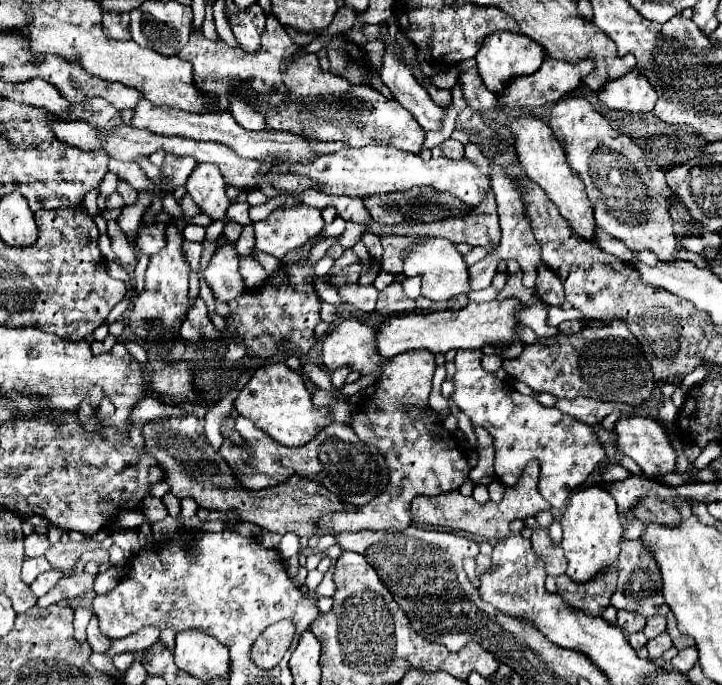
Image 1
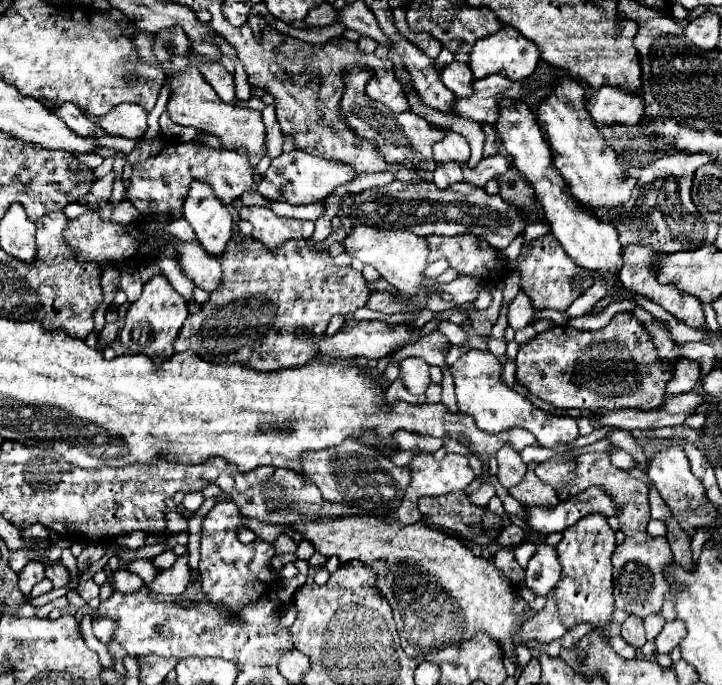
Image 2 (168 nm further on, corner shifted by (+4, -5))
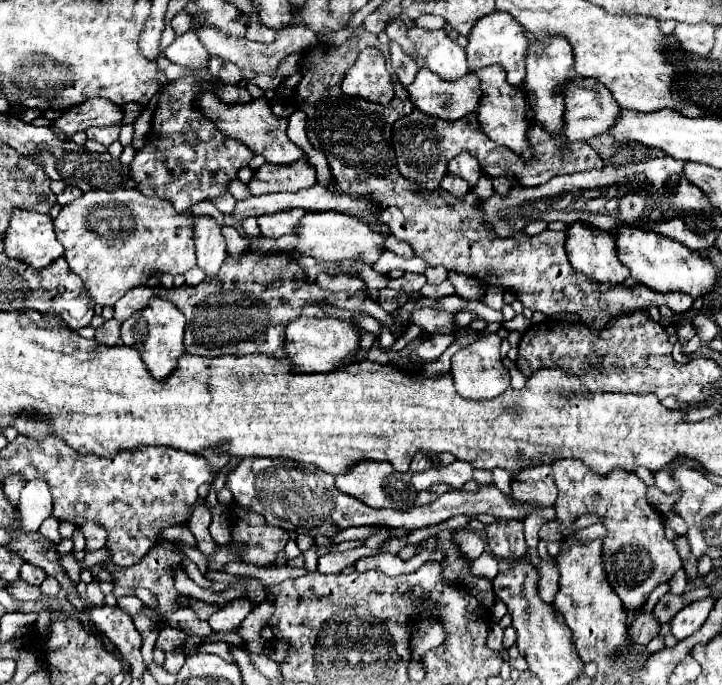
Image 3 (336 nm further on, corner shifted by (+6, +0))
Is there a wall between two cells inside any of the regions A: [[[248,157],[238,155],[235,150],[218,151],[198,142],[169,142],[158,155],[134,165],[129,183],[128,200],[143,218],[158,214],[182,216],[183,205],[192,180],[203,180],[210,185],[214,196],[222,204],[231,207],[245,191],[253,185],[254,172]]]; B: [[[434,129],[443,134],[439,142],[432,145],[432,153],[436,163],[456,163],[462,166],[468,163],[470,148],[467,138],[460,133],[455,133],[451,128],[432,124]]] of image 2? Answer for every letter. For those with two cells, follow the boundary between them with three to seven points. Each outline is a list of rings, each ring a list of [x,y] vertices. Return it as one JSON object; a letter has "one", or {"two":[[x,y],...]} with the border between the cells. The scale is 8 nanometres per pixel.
{"A":"one","B":"one"}

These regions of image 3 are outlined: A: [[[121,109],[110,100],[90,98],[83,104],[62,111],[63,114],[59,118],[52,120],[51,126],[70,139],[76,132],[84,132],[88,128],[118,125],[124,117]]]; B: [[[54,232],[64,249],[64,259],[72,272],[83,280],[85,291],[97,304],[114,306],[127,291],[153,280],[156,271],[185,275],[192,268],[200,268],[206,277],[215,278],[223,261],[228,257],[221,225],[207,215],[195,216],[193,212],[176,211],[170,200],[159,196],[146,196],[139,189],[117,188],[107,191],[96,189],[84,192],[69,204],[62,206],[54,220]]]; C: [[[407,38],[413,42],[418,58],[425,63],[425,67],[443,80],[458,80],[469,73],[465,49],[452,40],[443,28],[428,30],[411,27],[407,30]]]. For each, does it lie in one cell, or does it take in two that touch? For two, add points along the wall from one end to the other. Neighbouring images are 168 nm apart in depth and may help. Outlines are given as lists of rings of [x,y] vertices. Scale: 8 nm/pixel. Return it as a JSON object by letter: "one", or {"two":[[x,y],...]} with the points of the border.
{"A":"one","B":{"two":[[196,217],[192,231],[196,266]]},"C":"one"}

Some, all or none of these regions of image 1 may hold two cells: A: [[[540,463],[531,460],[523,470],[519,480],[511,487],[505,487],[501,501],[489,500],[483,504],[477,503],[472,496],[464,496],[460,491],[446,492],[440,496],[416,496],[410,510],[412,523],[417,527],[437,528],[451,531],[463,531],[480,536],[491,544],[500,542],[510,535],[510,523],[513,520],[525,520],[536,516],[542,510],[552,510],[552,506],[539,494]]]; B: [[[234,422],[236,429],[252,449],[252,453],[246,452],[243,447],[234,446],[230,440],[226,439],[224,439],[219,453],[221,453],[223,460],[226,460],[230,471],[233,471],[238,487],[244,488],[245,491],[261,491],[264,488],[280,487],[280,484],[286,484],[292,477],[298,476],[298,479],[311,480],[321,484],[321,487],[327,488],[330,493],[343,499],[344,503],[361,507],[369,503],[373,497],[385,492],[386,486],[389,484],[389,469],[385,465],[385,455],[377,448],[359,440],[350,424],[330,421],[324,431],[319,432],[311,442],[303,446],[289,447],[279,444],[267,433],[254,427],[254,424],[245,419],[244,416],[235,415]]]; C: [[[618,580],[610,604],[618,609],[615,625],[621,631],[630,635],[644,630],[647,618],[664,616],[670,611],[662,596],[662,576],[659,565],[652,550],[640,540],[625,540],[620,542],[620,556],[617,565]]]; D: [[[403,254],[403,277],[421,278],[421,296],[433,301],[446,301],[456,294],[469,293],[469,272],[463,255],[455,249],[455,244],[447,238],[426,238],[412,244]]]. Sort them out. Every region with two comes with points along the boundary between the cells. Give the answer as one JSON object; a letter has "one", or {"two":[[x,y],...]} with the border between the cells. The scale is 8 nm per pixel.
{"A":"one","B":"one","C":{"two":[[618,610],[627,609],[647,617]]},"D":"one"}

